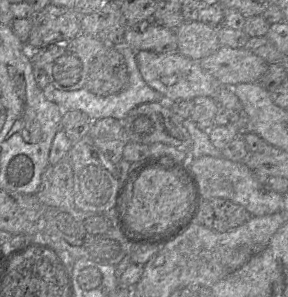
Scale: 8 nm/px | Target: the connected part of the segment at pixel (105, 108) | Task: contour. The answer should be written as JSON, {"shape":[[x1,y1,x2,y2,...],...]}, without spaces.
{"shape":[[126,45,121,46,121,48,129,72,129,86,127,89,118,94,100,96,92,93,85,87,73,91,62,91,50,88,49,91,45,91,48,92,48,99,58,104,63,110,79,110,84,112,92,121,106,117,123,120,133,108,142,103,164,101,164,97,151,88,143,79,137,65,136,51]]}

